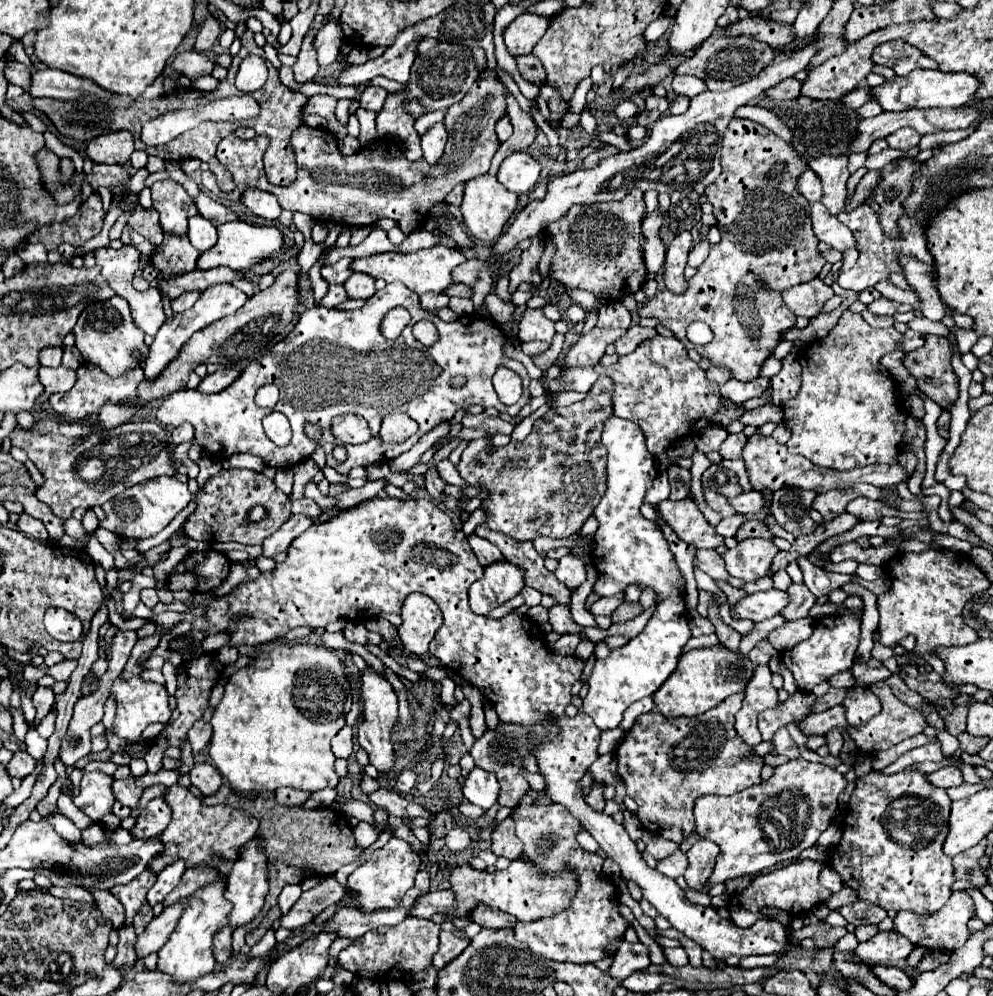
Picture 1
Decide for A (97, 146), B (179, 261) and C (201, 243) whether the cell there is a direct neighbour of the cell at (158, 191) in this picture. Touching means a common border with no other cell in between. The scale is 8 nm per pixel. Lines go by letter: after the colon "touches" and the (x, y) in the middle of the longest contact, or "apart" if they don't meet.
A: apart
B: touches (174, 235)
C: touches (188, 223)

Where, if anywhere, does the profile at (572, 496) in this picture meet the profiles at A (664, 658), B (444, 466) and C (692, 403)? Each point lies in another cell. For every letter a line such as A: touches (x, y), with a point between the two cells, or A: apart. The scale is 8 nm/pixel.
A: touches (606, 459)
B: touches (461, 476)
C: touches (612, 386)

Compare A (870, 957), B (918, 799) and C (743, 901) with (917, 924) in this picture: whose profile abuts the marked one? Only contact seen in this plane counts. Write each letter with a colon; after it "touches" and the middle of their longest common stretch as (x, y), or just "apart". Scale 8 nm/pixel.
A: touches (905, 936)
B: touches (930, 913)
C: apart

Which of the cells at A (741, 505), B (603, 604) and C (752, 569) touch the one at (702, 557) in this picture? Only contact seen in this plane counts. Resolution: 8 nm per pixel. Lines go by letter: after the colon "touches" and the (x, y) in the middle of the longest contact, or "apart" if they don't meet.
A: apart
B: apart
C: touches (725, 566)

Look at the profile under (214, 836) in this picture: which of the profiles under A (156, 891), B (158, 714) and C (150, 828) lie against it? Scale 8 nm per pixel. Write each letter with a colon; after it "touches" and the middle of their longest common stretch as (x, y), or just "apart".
A: touches (178, 859)
B: apart
C: touches (170, 815)

